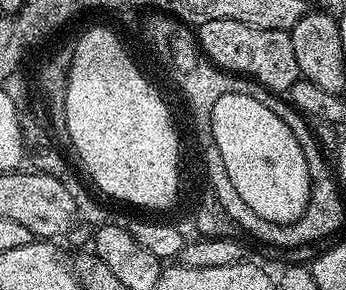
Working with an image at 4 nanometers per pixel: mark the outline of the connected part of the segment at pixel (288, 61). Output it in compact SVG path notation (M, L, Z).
M207 20L199 25L198 46L215 67L229 74L251 78L257 85L273 94L287 93L288 89L294 86L294 82L301 79L298 58L294 58L294 42L287 31L258 28L255 24L243 24L237 20Z

